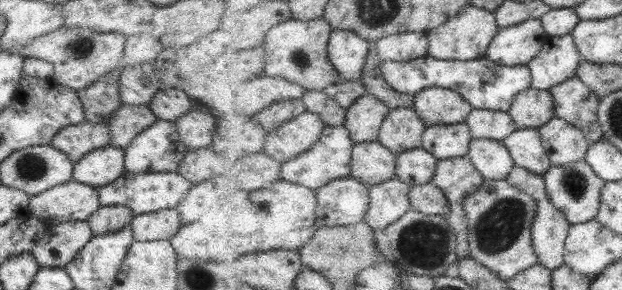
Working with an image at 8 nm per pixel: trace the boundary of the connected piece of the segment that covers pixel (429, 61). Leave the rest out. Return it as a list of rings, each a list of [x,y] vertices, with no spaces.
[[[423,56],[406,62],[385,61],[382,65],[385,80],[402,93],[416,95],[424,88],[441,87],[460,92],[474,108],[509,112],[520,92],[532,87],[532,73],[528,66],[497,64],[486,56],[475,60],[438,60]]]

